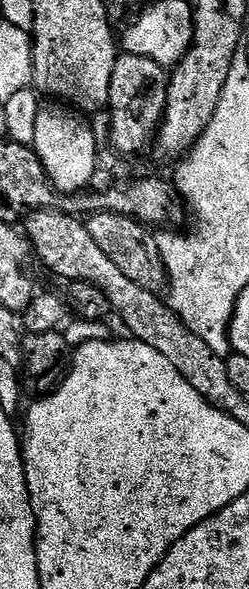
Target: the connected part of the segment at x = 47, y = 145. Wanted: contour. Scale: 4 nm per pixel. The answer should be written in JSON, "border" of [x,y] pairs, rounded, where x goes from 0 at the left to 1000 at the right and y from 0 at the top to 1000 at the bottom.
{"border":[[[197,173],[165,180],[153,202],[141,204],[141,238],[129,250],[193,295],[197,309],[249,331],[337,324],[394,290],[394,234],[369,212],[317,199],[325,197],[281,182]]]}

